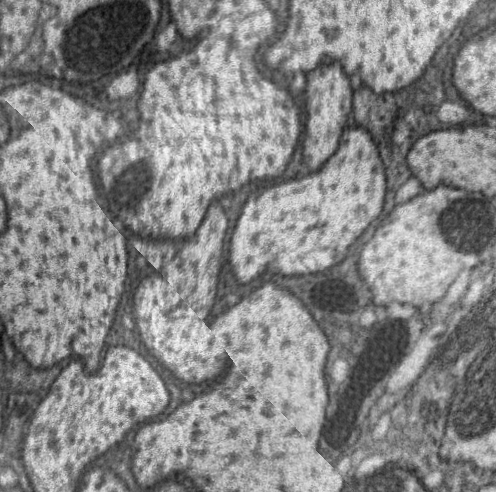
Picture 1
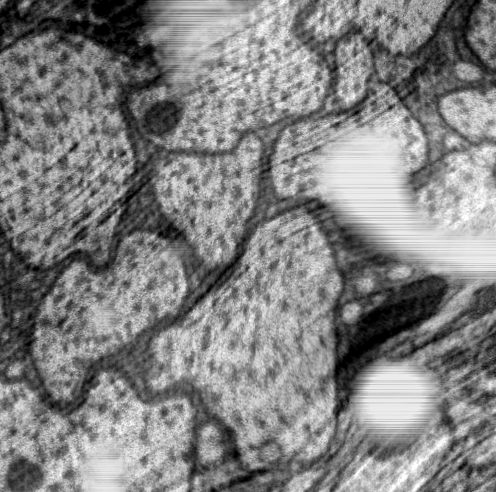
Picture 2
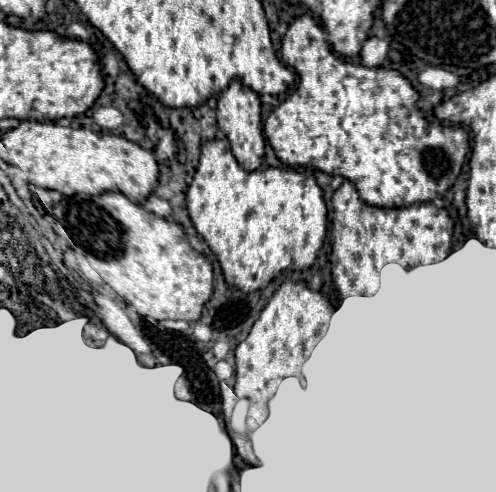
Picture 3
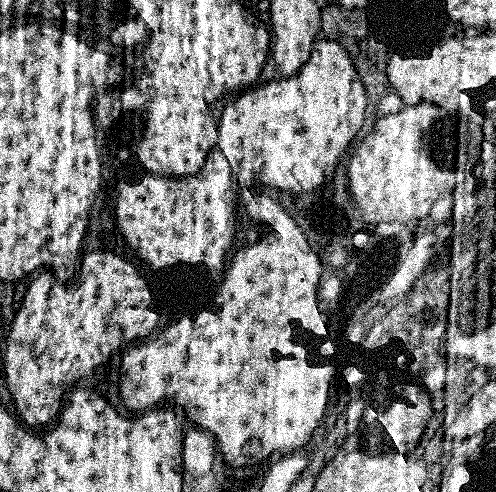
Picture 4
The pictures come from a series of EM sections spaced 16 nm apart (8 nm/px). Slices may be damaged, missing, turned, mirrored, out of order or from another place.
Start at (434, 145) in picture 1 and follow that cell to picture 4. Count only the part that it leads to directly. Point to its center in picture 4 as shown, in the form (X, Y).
(477, 75)

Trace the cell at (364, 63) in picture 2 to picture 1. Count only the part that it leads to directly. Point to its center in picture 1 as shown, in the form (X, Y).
(329, 98)

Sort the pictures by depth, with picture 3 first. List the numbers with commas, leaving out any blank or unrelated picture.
3, 2, 4, 1

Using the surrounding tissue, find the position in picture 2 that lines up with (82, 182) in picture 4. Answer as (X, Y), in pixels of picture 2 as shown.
(118, 170)

